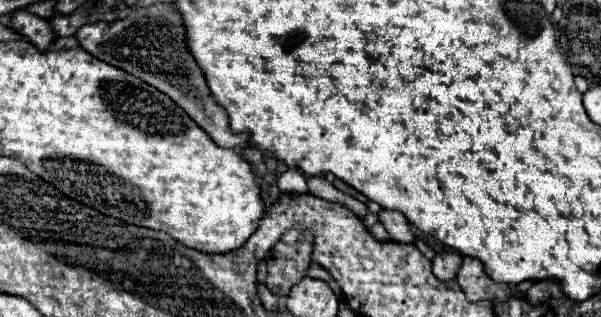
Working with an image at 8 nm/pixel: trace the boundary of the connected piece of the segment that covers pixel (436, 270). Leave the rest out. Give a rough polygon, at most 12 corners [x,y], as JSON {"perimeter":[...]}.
{"perimeter":[[441,252],[433,260],[439,280],[453,280],[461,268],[459,252]]}

